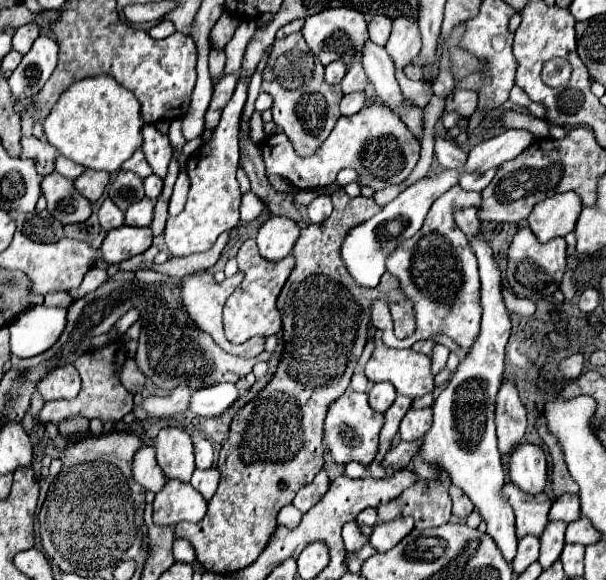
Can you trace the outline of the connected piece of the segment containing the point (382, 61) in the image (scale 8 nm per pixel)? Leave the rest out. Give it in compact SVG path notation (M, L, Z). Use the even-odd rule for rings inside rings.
M368 40L366 50L362 54L362 66L374 94L384 104L388 104L410 128L414 138L422 142L422 108L418 108L416 104L410 104L408 98L402 94L398 80L394 76L394 62L388 56L388 52L382 46L376 46L374 42Z

